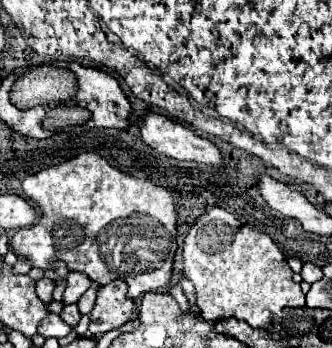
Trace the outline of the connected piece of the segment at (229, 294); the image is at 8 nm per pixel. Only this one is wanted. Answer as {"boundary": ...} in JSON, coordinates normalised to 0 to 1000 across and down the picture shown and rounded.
{"boundary":[[[636,595],[569,658],[551,710],[551,790],[587,813],[593,876],[623,922],[708,911],[810,951],[816,911],[852,882],[919,882],[919,842],[883,807],[883,779],[828,693],[726,647],[666,595]]]}

